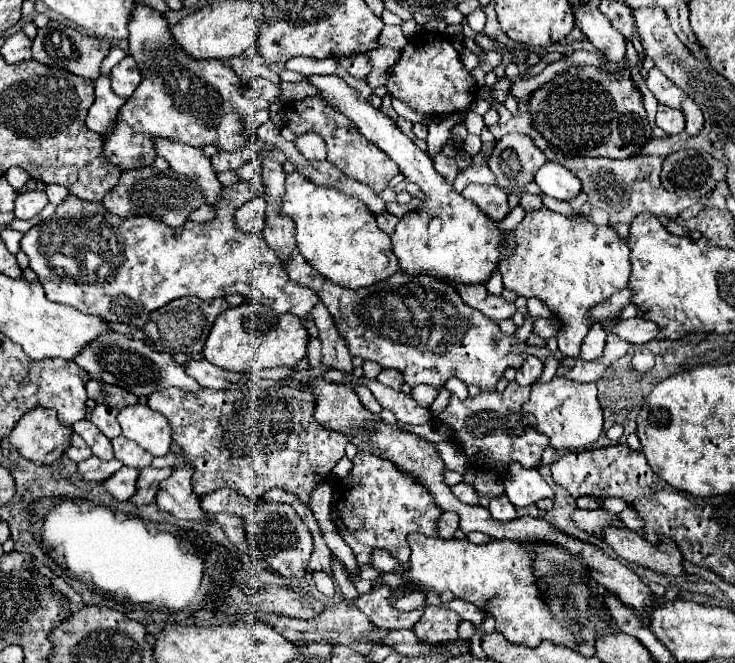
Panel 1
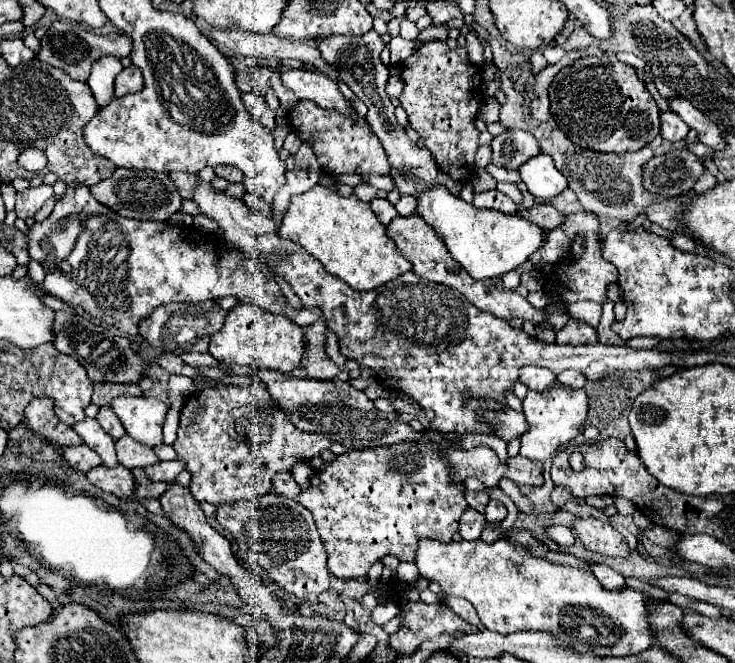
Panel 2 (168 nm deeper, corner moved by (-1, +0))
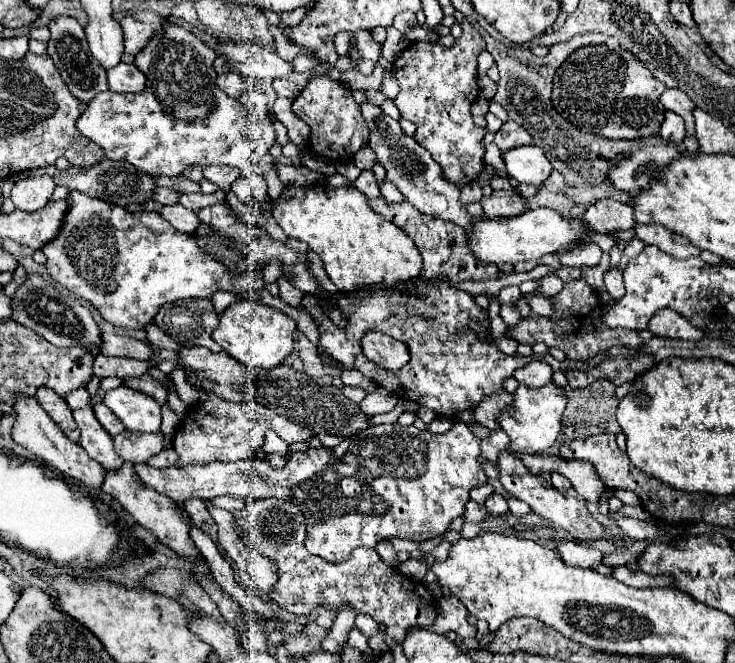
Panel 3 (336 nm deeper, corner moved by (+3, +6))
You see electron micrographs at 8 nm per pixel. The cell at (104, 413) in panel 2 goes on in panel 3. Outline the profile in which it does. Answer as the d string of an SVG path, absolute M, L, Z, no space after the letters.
M98 402L98 404L94 404L92 406L92 410L94 410L94 414L96 414L96 418L98 418L98 422L104 426L104 430L110 434L110 436L116 436L116 434L120 434L122 430L124 430L124 424L106 408L106 404L104 402Z

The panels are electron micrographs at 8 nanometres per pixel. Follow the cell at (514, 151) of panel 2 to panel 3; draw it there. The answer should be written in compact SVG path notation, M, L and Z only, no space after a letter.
M508 120L502 124L502 128L494 134L494 144L502 150L502 152L508 152L516 146L526 146L526 144L532 144L532 136L516 122Z

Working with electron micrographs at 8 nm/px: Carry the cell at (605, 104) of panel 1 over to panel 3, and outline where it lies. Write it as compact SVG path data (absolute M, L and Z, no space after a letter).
M604 44L584 46L572 52L556 70L552 104L564 118L576 120L582 132L612 140L634 140L658 134L664 120L664 106L658 98L664 88L628 50L610 50Z

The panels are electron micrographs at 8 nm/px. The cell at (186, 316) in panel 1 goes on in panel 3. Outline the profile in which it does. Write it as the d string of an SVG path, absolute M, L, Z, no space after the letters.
M208 298L164 304L156 314L154 324L180 346L206 346L212 352L222 350L210 338L218 326L218 314Z

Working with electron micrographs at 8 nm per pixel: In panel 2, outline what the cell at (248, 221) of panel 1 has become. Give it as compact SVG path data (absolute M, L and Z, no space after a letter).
M244 192L244 204L248 204L248 208L250 210L260 210L260 214L262 216L268 216L270 214L270 206L264 202L264 198L262 196L258 196L258 194L254 194L254 192Z

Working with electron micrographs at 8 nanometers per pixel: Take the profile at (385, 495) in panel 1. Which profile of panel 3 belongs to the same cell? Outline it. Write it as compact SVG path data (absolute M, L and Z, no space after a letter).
M380 424L372 426L352 438L342 440L336 448L308 448L306 452L294 452L288 456L288 464L282 470L272 470L260 458L248 458L240 462L212 462L196 464L186 468L152 468L148 464L136 464L134 470L144 484L156 492L166 494L174 502L186 502L190 498L212 500L216 496L232 496L242 500L256 498L284 498L300 506L306 516L306 548L332 564L346 562L356 548L376 548L386 536L412 540L416 544L426 542L448 530L454 518L464 514L464 506L470 500L468 492L474 486L488 482L480 466L480 440L462 424L454 426L444 434L432 434L418 430L416 426Z

